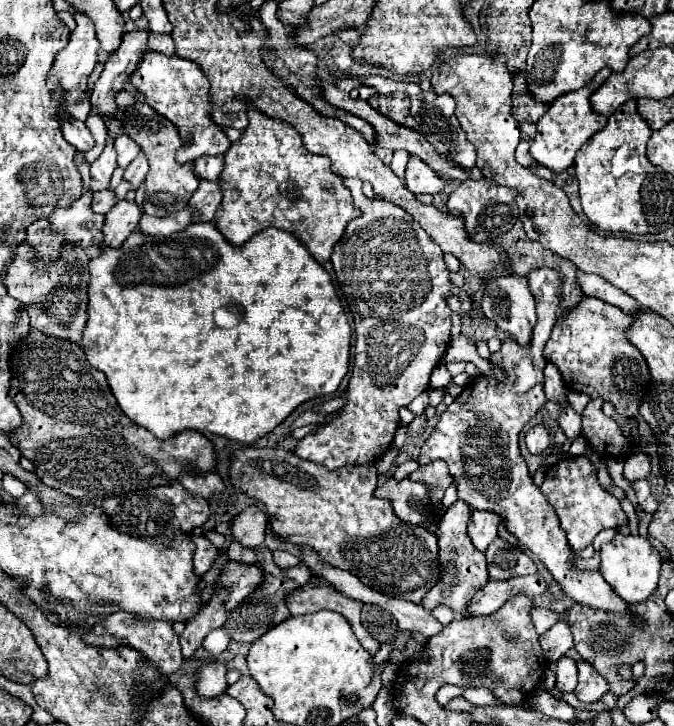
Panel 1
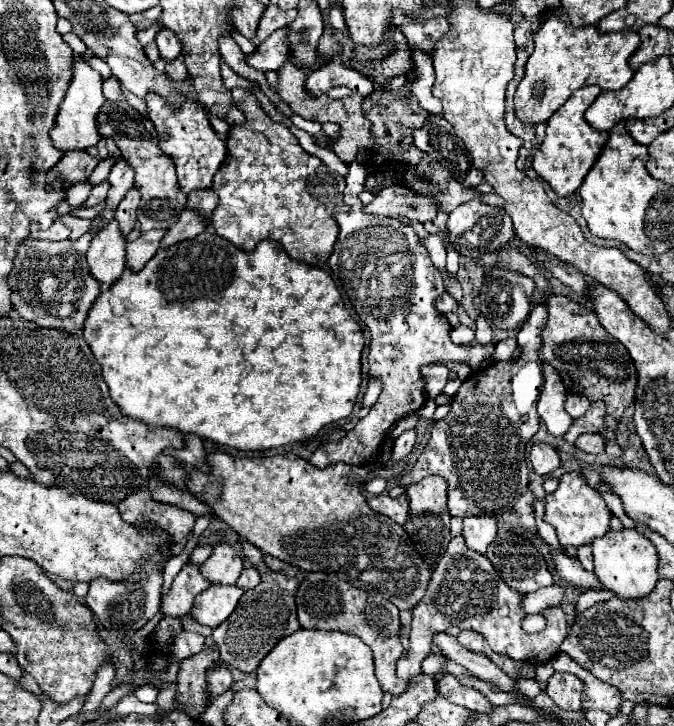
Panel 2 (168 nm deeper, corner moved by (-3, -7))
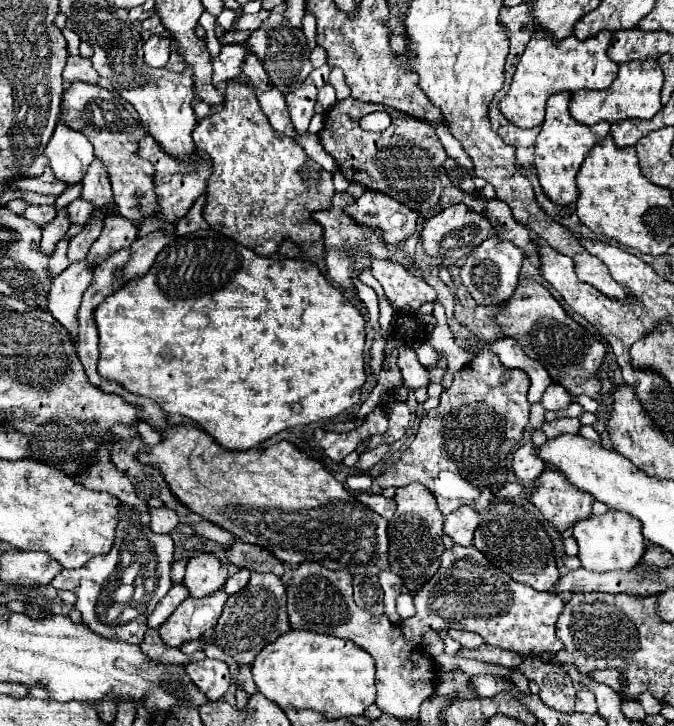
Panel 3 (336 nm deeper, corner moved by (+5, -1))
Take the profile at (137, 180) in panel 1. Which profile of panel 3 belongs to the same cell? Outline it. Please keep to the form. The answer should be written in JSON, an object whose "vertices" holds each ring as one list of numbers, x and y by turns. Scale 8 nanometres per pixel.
{"vertices":[[112,212,106,216,104,220,104,228,100,238,92,244,90,252,88,252,88,260,100,264,108,254,112,254,114,250,120,248,128,248,138,236,138,230,132,222,128,222,128,218,120,216,120,212]]}

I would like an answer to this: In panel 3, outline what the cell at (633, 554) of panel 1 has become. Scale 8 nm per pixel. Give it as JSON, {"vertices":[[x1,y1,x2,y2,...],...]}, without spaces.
{"vertices":[[610,510,604,516,590,516,586,520,576,522,576,526,572,526,572,534,580,548,578,558,582,562,582,568,592,570,592,572,632,570,640,562,646,550,646,540,642,536,640,520,632,518,630,514,620,514,616,510]]}

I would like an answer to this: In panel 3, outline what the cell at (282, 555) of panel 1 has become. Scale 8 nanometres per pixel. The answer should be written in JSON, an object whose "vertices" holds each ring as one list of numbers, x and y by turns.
{"vertices":[[238,540,232,548,226,550,226,556,238,568,248,568,256,572,272,572,276,576,284,574,282,562,274,558,272,554,268,554,268,550,264,550,262,546,248,546,246,542]]}

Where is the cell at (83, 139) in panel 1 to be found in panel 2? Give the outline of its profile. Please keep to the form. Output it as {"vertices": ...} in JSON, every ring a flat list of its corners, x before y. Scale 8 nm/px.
{"vertices":[[68,152,62,156,60,164,56,166,56,172,48,176,48,190,54,190,54,180,60,178,64,180,66,188,72,188,78,182,84,182,90,178,92,170,96,168,96,158,92,158,88,152]]}

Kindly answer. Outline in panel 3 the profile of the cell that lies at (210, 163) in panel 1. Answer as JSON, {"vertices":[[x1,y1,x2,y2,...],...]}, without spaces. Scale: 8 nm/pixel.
{"vertices":[[200,196,192,208,186,212,186,216,182,216,174,226,176,226,176,234,182,236,182,234,188,234,192,230,198,230,198,228,208,228,208,222,204,220,202,216,202,210,204,210,204,204,206,204,206,196]]}

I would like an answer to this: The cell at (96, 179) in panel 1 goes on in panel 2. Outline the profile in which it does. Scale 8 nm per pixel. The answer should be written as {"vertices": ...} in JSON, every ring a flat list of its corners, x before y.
{"vertices":[[104,182,100,186,94,186,92,192,90,192,90,198,84,202,84,208,92,208,92,206,104,202,106,200,106,192,108,192,108,182]]}

